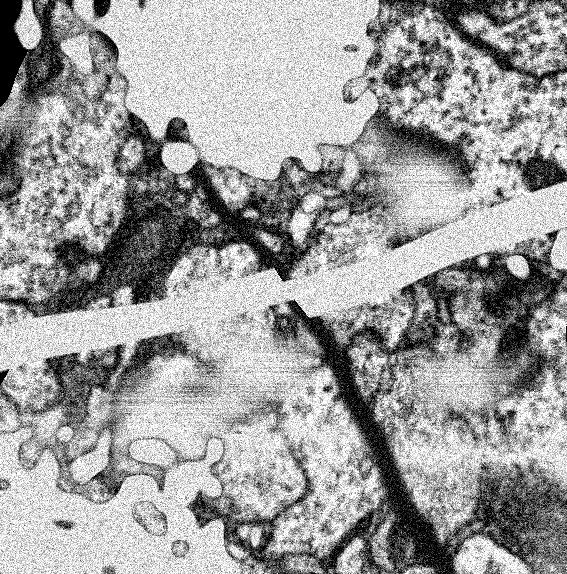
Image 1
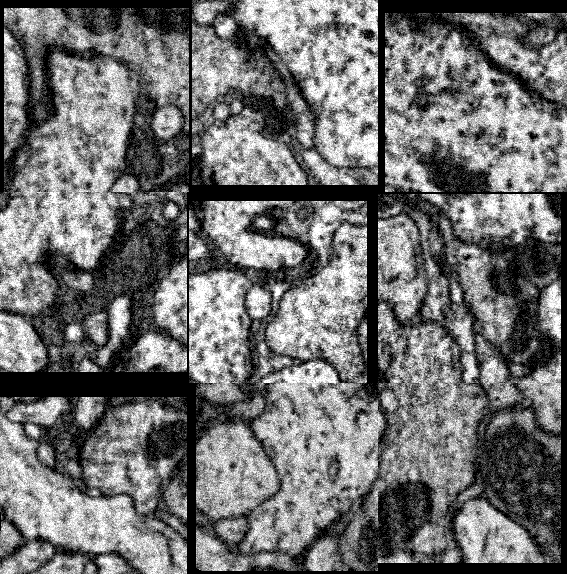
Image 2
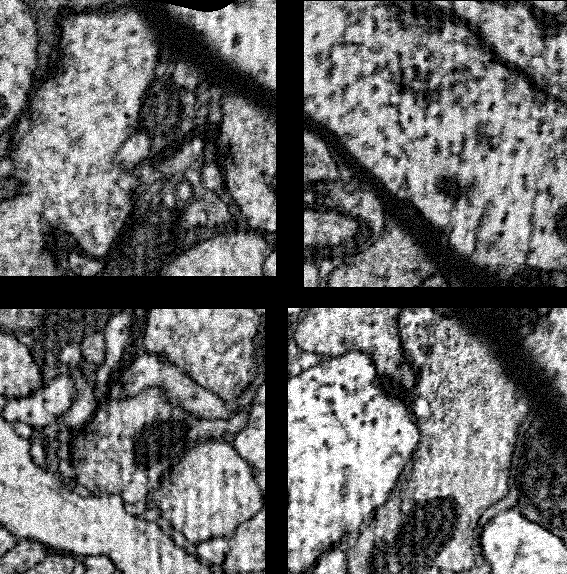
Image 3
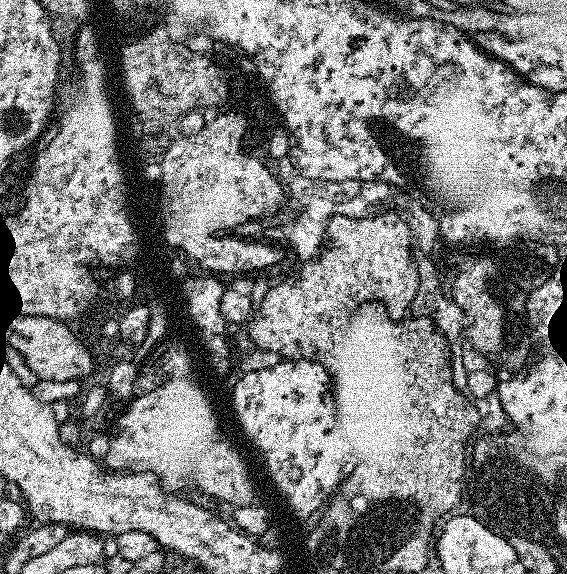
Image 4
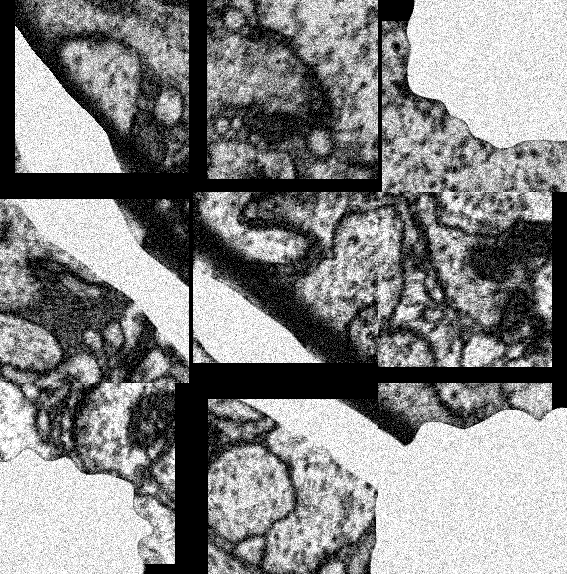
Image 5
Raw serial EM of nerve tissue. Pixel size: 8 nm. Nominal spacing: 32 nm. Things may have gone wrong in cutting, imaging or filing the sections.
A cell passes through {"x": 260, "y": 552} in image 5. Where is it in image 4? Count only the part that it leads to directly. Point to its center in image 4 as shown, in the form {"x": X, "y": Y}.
{"x": 255, "y": 520}

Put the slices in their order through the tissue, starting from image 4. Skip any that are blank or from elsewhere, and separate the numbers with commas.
4, 1, 2, 3, 5

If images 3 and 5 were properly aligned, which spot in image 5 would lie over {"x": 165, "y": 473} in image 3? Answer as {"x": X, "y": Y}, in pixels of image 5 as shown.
{"x": 163, "y": 447}

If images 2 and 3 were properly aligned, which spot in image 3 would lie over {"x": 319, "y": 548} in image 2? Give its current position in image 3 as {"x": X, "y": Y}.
{"x": 328, "y": 562}

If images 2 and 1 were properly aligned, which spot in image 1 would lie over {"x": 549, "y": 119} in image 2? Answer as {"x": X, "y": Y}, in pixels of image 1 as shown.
{"x": 518, "y": 91}

